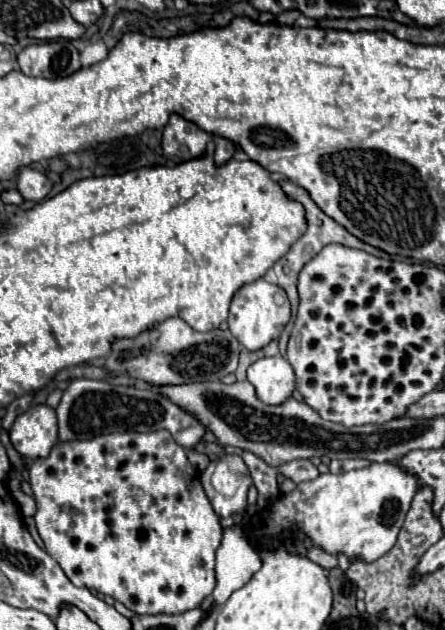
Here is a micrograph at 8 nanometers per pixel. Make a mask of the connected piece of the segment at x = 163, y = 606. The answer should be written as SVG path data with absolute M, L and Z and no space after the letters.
M158 430L152 434L108 434L108 436L96 436L88 442L58 442L52 448L52 454L48 458L32 460L30 486L34 490L34 500L38 506L34 520L36 520L40 538L44 540L48 554L62 566L64 574L70 578L74 586L86 586L104 596L112 596L114 600L122 602L126 608L130 608L136 614L180 614L184 610L202 606L202 602L212 594L216 586L214 554L216 554L216 548L220 546L220 534L222 534L220 518L214 514L202 490L200 476L190 466L184 448L176 446L174 438L166 430Z

